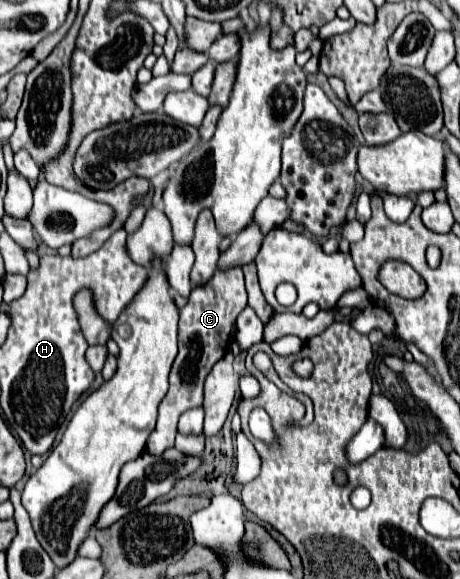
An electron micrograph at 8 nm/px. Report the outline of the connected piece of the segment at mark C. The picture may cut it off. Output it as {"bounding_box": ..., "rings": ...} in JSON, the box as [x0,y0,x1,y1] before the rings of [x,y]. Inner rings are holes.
{"bounding_box":[146,267,248,455],"rings":[[[232,267],[226,271],[216,271],[208,283],[192,289],[188,303],[180,309],[180,333],[178,333],[178,355],[170,371],[170,389],[158,407],[158,423],[146,441],[146,453],[162,455],[166,449],[174,447],[176,423],[178,417],[202,403],[204,379],[210,373],[212,365],[220,361],[226,353],[232,323],[240,311],[248,305],[242,267]]]}

